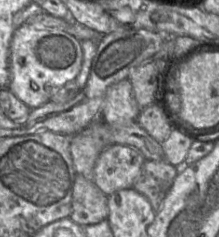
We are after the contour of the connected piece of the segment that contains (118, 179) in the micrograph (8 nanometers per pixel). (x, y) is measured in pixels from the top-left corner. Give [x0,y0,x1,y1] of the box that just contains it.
[92,144,146,196]

